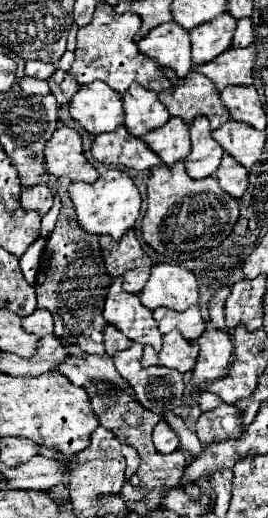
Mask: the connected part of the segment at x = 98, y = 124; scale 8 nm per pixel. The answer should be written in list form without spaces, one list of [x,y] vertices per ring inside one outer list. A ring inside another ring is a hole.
[[[91,82],[81,86],[71,98],[69,114],[77,120],[89,134],[97,136],[111,132],[123,124],[123,102],[121,96],[107,88],[103,82]]]

